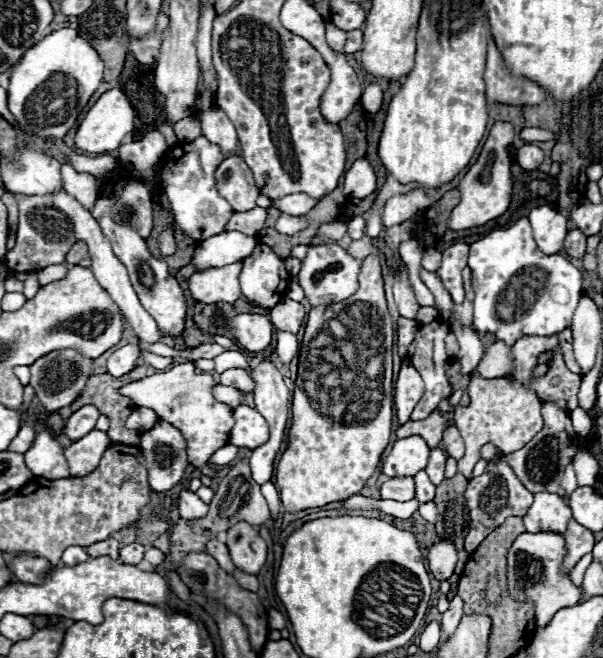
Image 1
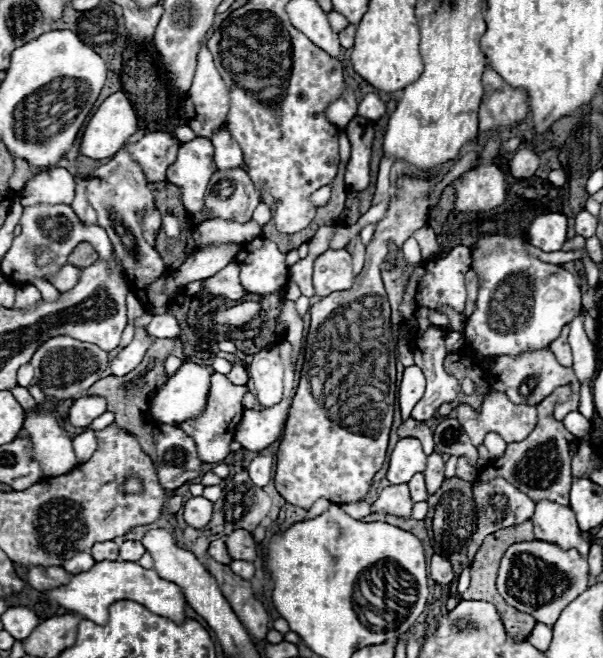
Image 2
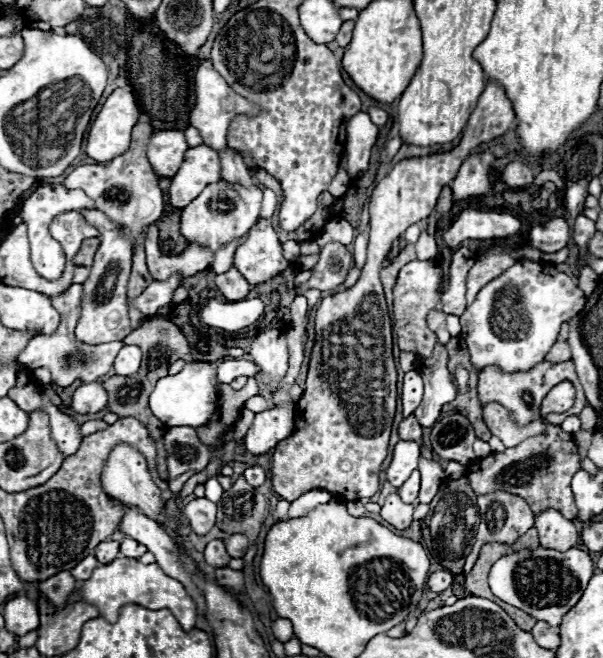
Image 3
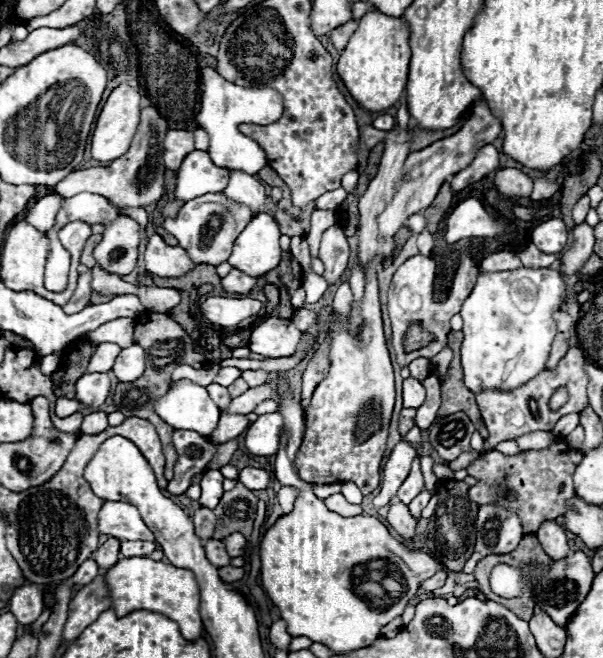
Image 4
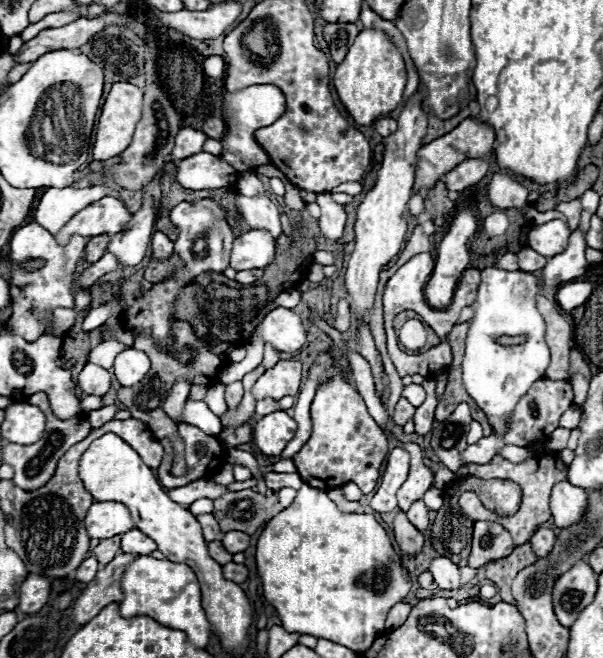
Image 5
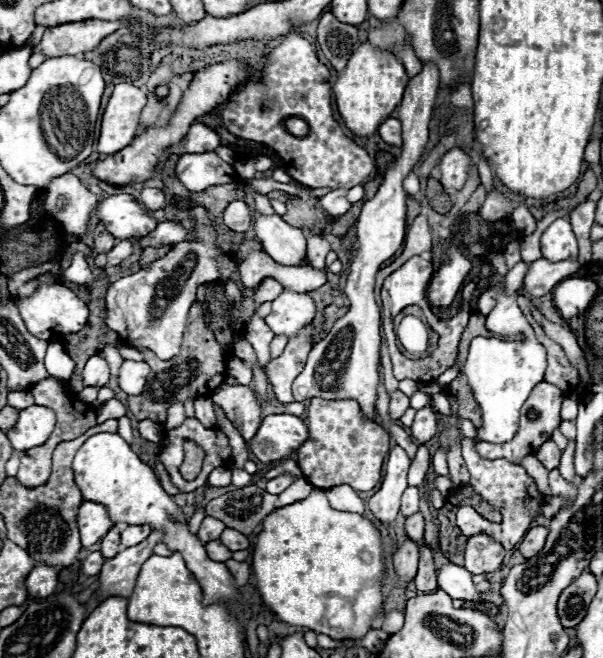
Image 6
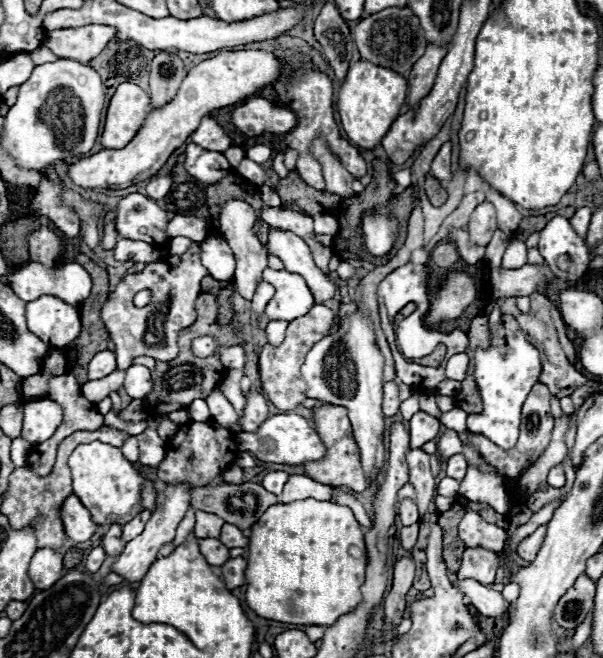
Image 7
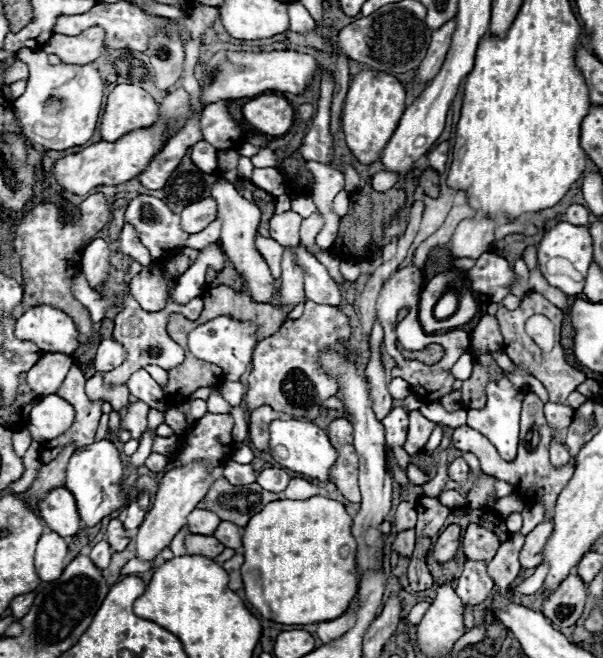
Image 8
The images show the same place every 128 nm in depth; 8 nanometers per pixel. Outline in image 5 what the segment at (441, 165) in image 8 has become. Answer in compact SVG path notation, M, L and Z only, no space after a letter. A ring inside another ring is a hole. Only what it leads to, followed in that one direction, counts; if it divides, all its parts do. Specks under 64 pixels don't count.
M490 156L488 158L468 158L462 164L458 164L452 172L448 172L442 180L446 182L448 190L462 192L468 186L480 182L488 174L490 164L492 164Z

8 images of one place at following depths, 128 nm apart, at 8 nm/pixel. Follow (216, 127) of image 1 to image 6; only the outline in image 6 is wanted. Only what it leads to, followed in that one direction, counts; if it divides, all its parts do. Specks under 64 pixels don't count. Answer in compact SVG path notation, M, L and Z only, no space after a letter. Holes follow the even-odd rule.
M252 212L254 230L264 252L284 266L306 266L306 238L300 228L288 226L278 214Z

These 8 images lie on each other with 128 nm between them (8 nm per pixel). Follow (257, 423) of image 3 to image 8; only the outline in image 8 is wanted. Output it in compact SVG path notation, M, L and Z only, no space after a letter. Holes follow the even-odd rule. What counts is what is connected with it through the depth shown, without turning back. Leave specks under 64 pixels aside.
M274 420L270 424L270 454L276 462L280 462L282 466L300 472L308 478L318 478L318 480L330 480L330 468L338 458L338 452L332 448L326 432L318 426L314 426L312 422L306 420Z

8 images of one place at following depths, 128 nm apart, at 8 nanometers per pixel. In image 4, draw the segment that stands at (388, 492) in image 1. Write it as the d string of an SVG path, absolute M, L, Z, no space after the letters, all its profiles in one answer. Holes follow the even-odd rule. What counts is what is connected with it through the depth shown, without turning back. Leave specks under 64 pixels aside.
M394 502L390 504L388 516L386 520L390 522L390 526L404 538L412 538L414 536L414 528L416 528L416 518L410 514L408 506L402 502Z

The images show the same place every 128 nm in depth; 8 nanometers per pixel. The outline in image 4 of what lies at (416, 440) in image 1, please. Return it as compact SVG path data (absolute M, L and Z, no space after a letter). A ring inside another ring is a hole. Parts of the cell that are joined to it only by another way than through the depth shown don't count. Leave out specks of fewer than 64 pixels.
M402 440L394 446L384 470L382 470L382 484L380 484L380 494L374 498L374 506L382 508L390 504L392 496L396 494L396 488L406 480L410 472L410 464L416 458L416 450L412 448L410 442Z

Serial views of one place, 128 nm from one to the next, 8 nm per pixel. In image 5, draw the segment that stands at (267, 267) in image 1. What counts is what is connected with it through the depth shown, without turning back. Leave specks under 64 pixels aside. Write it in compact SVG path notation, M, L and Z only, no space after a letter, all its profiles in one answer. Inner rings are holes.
M252 228L234 240L230 266L234 270L260 270L274 262L276 240L268 230Z

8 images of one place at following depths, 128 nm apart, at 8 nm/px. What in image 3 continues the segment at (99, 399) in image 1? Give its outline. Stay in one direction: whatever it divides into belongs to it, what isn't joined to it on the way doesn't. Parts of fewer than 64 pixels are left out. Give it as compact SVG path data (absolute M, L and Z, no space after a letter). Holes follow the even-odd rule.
M150 318L146 320L138 330L130 332L126 338L124 338L126 344L136 344L136 346L144 346L144 352L146 352L146 360L144 364L140 366L140 370L136 372L136 376L112 376L108 380L102 382L104 390L108 392L108 410L118 414L120 418L136 418L140 420L150 436L154 438L156 442L156 470L160 474L162 480L168 480L168 470L166 470L166 452L164 452L164 444L162 444L162 438L164 438L164 432L166 432L166 426L156 420L156 416L152 416L150 408L148 408L148 396L152 394L156 382L164 376L168 376L168 366L170 366L170 360L174 354L178 354L178 358L184 358L186 362L192 360L190 356L190 346L184 338L184 334L172 324L172 322L164 322L164 320L158 320L158 318Z

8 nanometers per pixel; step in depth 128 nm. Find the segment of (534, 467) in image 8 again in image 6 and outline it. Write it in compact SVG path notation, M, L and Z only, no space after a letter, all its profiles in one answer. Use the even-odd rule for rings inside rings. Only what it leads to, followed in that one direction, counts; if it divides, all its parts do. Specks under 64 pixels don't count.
M540 382L534 386L530 398L524 402L522 406L522 414L520 414L520 428L516 432L516 436L506 442L506 444L492 444L492 442L476 442L476 452L486 458L486 460L496 460L496 458L506 458L506 460L512 460L512 462L518 462L522 456L526 454L534 454L546 440L552 438L552 432L558 428L560 424L560 404L562 400L566 398L566 394L556 388L554 384L548 384L548 382Z

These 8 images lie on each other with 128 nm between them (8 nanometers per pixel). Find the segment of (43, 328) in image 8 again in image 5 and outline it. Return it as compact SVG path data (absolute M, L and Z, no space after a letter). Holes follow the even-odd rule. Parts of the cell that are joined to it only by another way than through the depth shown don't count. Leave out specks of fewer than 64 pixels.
M30 222L26 226L18 226L12 234L10 240L10 298L12 298L12 316L8 320L8 326L14 334L22 336L28 342L34 342L40 332L42 326L38 322L38 318L30 312L34 308L44 310L44 308L74 308L74 272L76 272L76 264L84 254L88 238L74 234L70 236L70 242L66 248L58 246L54 236L44 230L42 226L38 226L36 222ZM26 260L44 260L46 264L38 270L38 272L24 272L20 268L22 262Z

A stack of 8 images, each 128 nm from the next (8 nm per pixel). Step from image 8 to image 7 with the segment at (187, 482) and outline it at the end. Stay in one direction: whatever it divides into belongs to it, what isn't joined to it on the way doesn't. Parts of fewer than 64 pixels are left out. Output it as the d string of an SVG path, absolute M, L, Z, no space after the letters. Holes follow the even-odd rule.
M168 484L162 492L158 492L158 502L156 502L156 510L152 512L144 532L140 536L136 536L132 542L126 544L124 552L116 558L116 562L112 564L112 572L120 574L124 578L126 584L136 584L144 578L144 572L148 572L148 564L152 564L158 558L158 550L162 548L162 544L174 540L176 528L180 524L180 520L184 518L188 506L190 506L190 486L188 484Z

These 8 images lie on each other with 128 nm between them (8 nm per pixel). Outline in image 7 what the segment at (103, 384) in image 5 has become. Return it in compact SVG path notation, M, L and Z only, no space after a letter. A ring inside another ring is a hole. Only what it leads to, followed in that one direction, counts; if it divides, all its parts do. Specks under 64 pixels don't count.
M102 350L98 352L88 366L88 380L100 380L104 376L108 376L112 370L116 368L116 356L110 350Z

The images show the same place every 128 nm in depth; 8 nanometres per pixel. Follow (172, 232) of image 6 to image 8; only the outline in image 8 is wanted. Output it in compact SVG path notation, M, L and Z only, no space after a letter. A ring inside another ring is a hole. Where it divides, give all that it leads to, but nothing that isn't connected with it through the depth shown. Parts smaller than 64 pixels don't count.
M204 198L204 202L194 202L186 206L180 214L180 226L188 234L202 232L212 220L216 220L216 202L212 198Z

